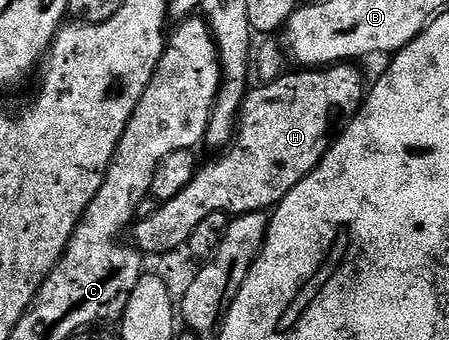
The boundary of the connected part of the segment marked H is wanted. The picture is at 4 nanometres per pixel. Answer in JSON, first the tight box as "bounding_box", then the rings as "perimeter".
{"bounding_box":[132,62,362,258],"perimeter":[[[350,62],[322,66],[317,70],[298,71],[302,72],[294,72],[291,76],[283,74],[277,80],[263,83],[260,88],[251,87],[247,91],[236,121],[236,131],[225,151],[215,155],[218,156],[215,160],[210,160],[207,164],[205,161],[198,173],[190,179],[188,186],[176,194],[176,198],[159,203],[152,218],[144,218],[133,225],[132,236],[134,232],[139,252],[147,257],[163,258],[178,249],[185,249],[190,243],[192,230],[196,230],[196,226],[200,226],[208,214],[225,212],[233,218],[249,212],[269,213],[326,157],[332,137],[353,120],[362,106],[362,72]]]}

